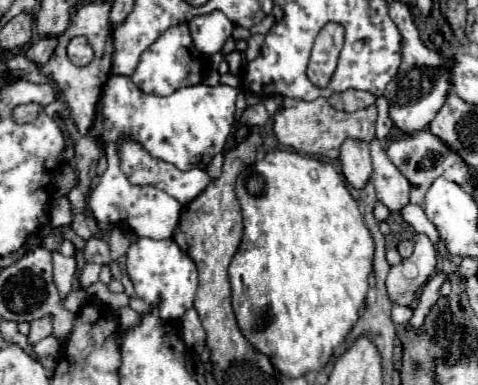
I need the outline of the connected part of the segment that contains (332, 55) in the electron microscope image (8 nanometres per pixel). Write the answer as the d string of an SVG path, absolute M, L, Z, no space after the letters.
M327 23L323 27L323 33L317 35L307 67L307 77L313 85L317 87L329 85L337 69L337 59L343 49L343 41L345 41L345 31L337 23Z

